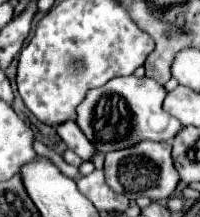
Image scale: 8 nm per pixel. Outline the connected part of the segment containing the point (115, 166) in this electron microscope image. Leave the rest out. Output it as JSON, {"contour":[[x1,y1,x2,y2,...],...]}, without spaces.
{"contour":[[141,140,139,144,125,150,109,152,105,156,105,180,115,192,133,200,139,196,147,196,151,200,167,200,179,182,179,174,171,160,171,144]]}

